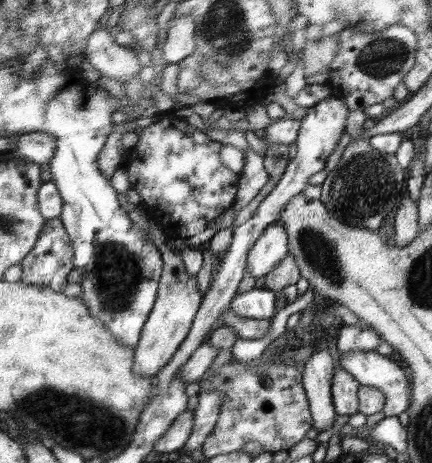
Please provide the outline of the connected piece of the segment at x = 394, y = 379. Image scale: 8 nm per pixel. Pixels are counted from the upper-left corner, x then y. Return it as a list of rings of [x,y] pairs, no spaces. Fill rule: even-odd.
[[[375,350],[367,353],[353,351],[342,355],[339,361],[341,368],[356,377],[359,383],[379,388],[386,395],[385,417],[404,417],[410,407],[409,382],[395,357],[384,357]]]

